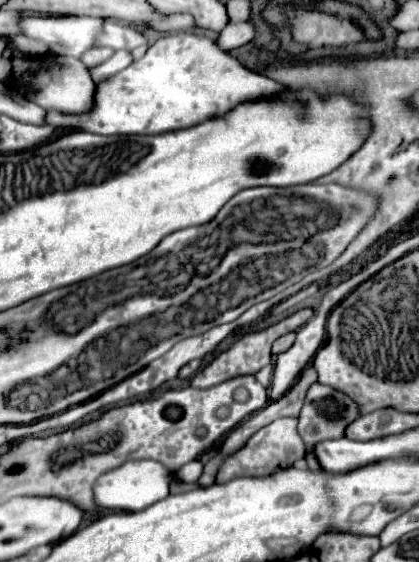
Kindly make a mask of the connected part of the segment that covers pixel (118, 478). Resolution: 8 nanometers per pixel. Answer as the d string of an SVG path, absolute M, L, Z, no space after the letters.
M129 460L129 462L121 464L119 468L99 476L99 480L95 482L95 488L93 488L95 502L107 510L139 512L139 510L149 508L151 504L163 500L165 496L169 496L169 482L171 482L171 474L167 472L167 468L163 464L159 464L155 460Z

